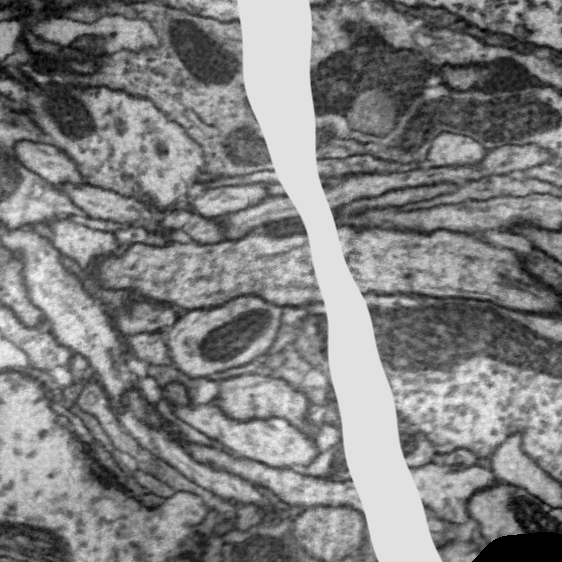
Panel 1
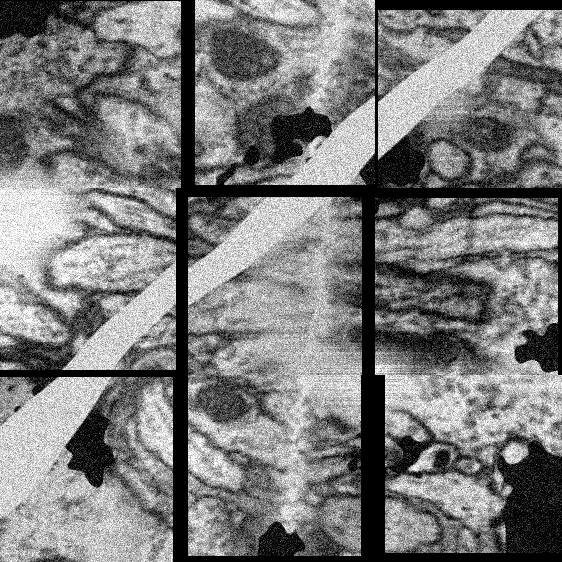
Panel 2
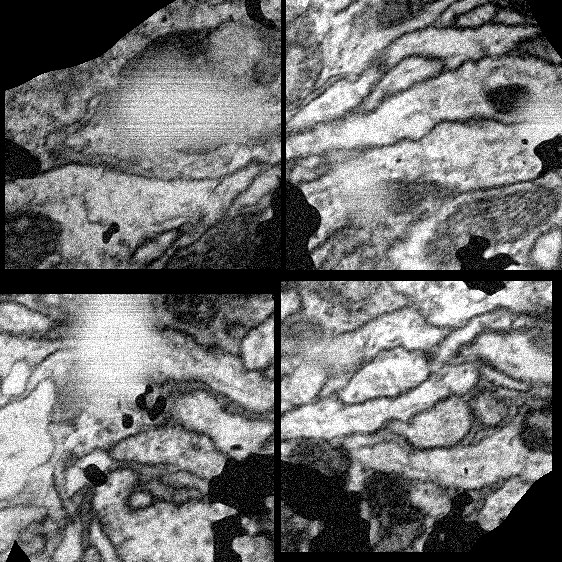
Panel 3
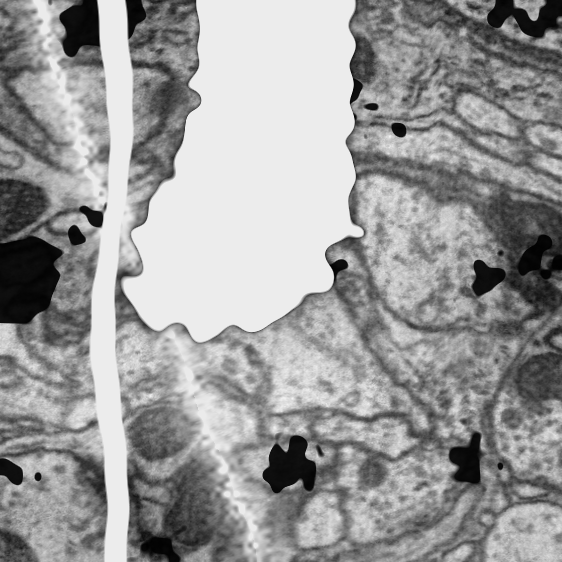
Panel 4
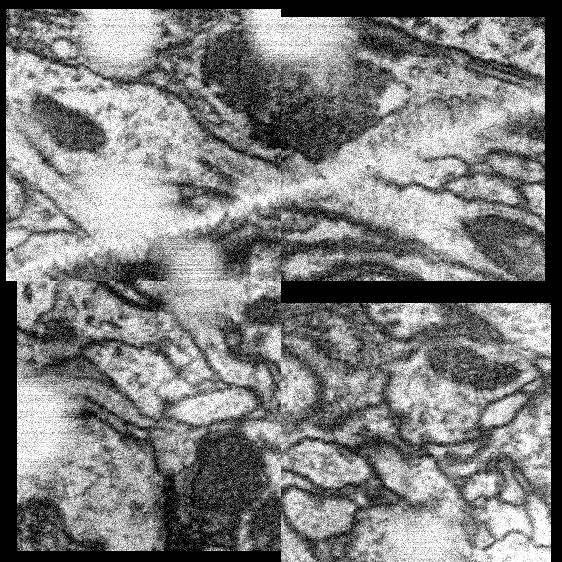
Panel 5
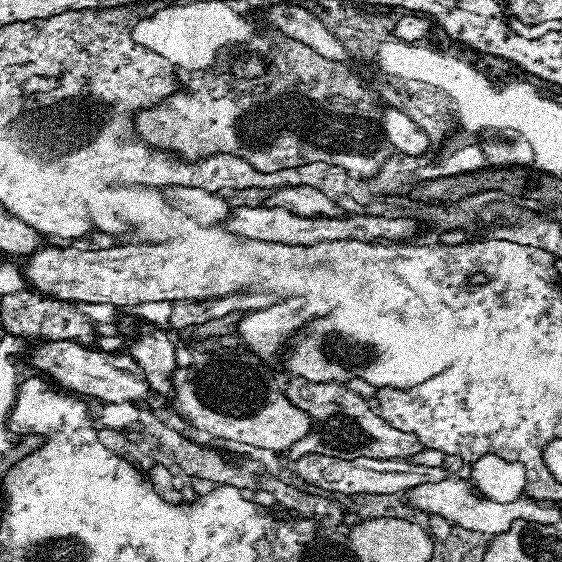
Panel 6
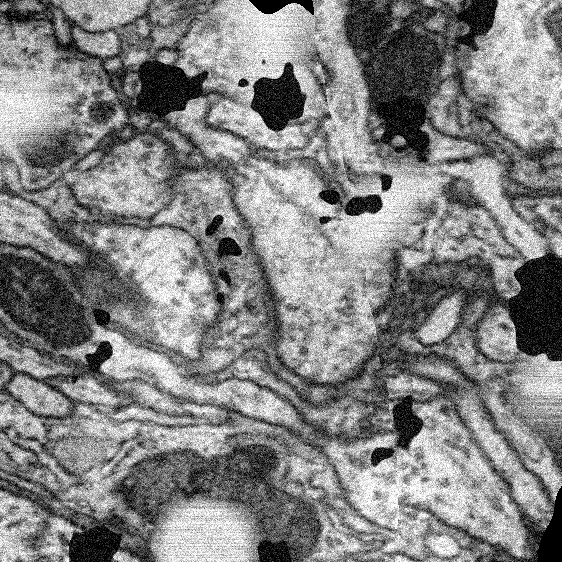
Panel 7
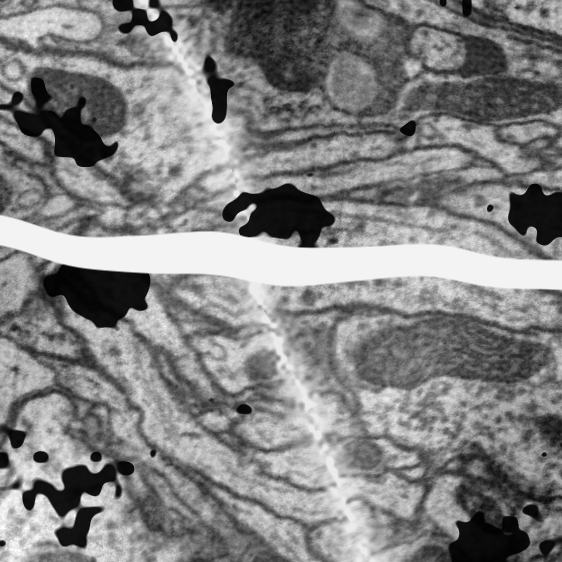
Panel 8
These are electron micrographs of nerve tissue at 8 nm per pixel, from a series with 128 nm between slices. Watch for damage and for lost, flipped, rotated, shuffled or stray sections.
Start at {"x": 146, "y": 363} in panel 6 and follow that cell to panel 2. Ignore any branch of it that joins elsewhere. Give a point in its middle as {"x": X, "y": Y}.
{"x": 157, "y": 426}

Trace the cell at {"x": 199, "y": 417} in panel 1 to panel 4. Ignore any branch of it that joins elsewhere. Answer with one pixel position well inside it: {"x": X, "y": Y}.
{"x": 390, "y": 435}

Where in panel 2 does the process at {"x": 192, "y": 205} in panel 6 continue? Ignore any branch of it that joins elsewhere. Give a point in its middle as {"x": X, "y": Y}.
{"x": 212, "y": 228}

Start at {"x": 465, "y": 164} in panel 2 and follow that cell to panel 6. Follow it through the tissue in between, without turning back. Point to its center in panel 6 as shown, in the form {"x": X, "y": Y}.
{"x": 407, "y": 136}

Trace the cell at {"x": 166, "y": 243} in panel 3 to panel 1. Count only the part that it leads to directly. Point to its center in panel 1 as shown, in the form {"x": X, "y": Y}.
{"x": 217, "y": 202}

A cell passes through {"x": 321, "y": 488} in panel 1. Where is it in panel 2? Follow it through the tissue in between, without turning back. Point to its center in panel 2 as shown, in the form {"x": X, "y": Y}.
{"x": 472, "y": 500}

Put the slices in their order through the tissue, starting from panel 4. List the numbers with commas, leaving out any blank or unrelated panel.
4, 7, 5, 3, 8, 1, 2, 6

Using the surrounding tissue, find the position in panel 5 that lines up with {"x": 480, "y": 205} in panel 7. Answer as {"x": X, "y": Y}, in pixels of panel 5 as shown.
{"x": 120, "y": 359}

